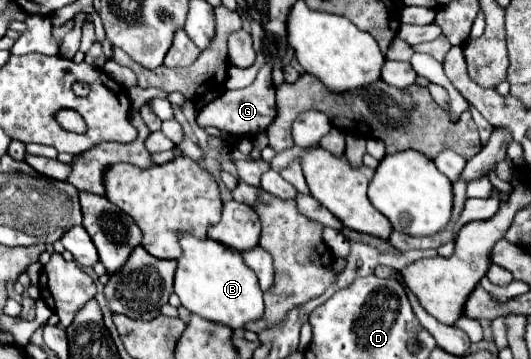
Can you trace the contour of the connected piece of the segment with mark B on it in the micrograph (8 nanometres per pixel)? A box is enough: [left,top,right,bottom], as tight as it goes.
[174,233,264,329]

